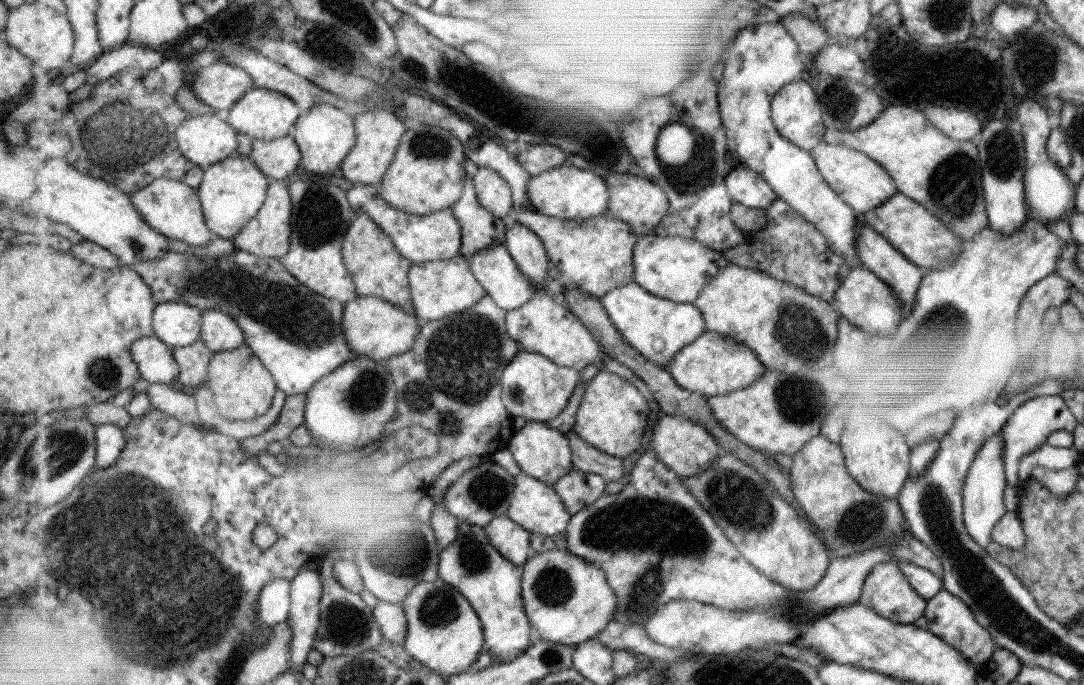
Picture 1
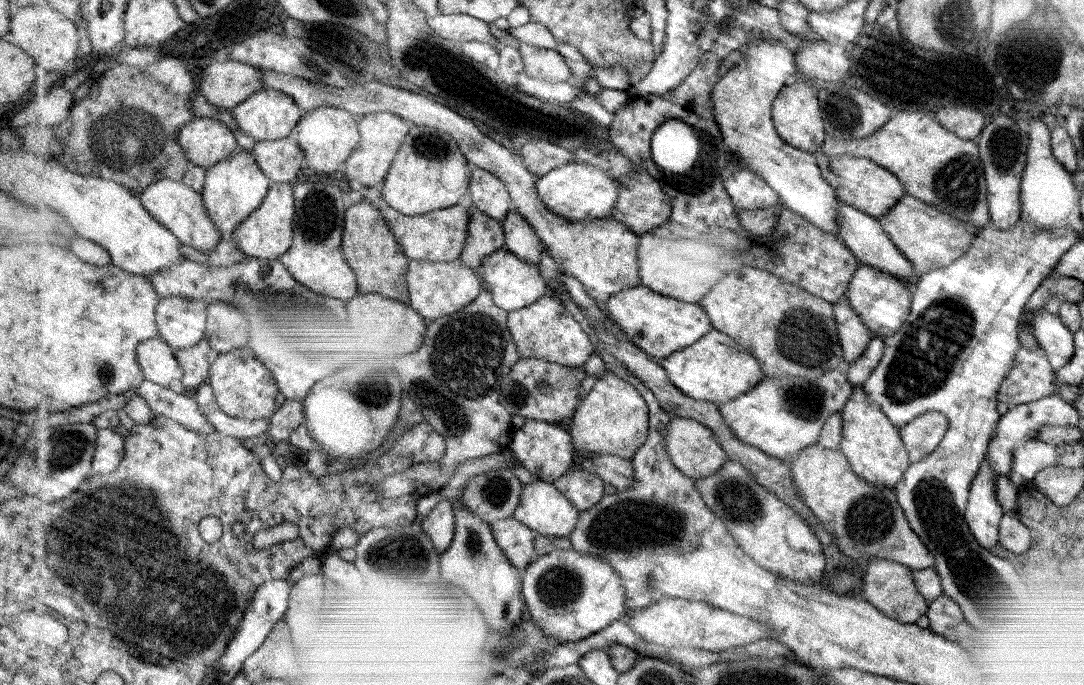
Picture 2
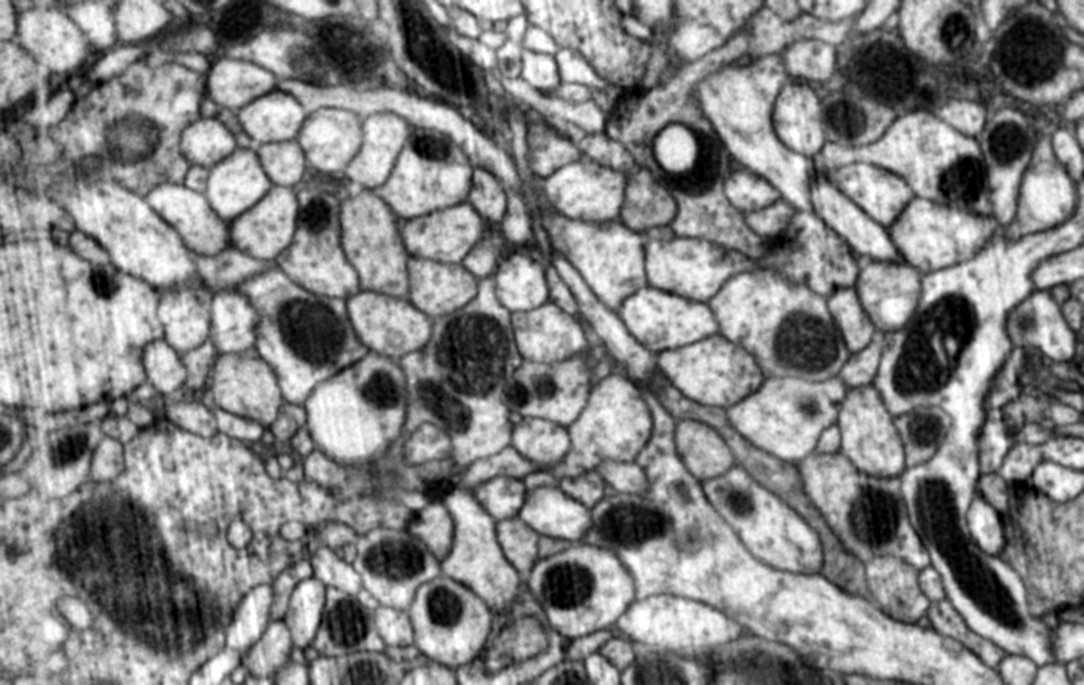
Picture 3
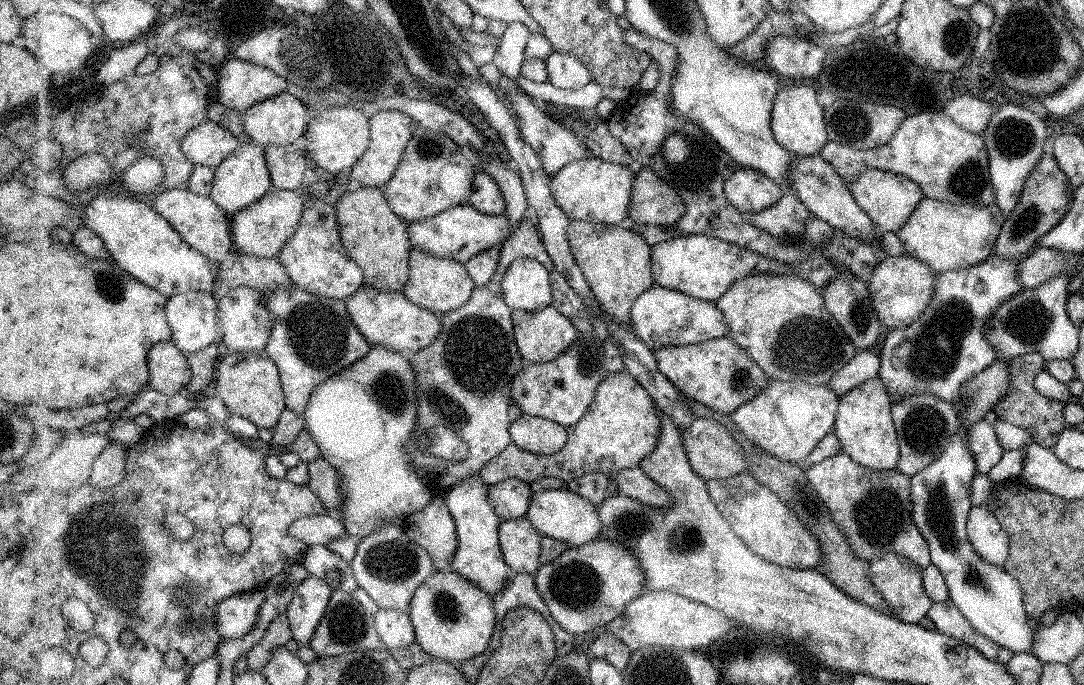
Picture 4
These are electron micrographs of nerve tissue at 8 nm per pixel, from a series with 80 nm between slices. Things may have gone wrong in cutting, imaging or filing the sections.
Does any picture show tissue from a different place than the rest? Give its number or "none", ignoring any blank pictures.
none

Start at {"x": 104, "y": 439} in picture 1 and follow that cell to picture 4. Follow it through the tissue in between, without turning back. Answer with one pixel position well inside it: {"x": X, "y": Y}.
{"x": 110, "y": 470}

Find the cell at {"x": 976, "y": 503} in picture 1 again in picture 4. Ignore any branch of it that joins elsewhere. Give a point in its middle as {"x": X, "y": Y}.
{"x": 988, "y": 537}

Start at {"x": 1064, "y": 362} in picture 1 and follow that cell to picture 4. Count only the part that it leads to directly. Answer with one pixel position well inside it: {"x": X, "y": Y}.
{"x": 1034, "y": 321}

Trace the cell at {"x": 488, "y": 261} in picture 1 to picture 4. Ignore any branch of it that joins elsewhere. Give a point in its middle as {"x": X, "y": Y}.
{"x": 528, "y": 287}

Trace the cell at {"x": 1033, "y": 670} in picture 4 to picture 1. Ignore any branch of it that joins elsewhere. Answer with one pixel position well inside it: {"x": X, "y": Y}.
{"x": 1004, "y": 667}

